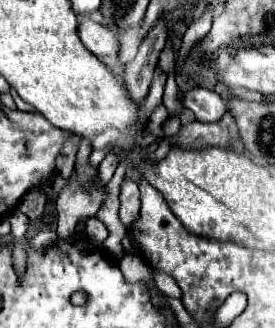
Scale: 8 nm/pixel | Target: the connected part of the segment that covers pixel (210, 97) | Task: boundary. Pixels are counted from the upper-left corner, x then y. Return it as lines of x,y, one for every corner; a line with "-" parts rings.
194,87
182,95
182,105
196,115
196,121
216,123
226,113
226,103
216,91

